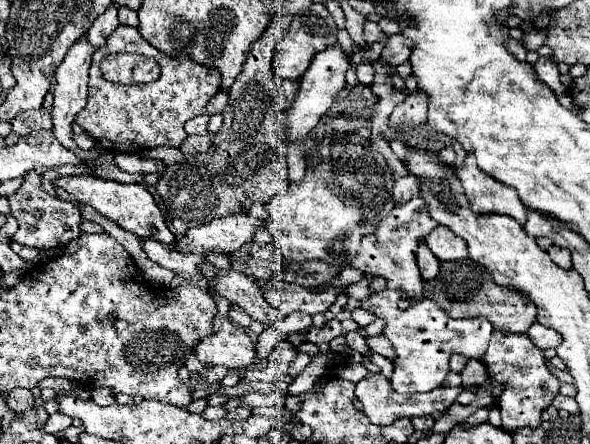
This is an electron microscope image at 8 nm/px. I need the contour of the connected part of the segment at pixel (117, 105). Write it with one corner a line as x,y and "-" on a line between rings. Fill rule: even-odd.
119,25
107,39
107,45
97,49
93,53
93,61
89,67
89,99
85,109
77,115
75,123
89,133
95,141
99,141
99,145
103,149
107,149
109,153
139,153
145,147
161,147
161,145
169,145
169,147
179,147
179,143
185,141
187,133
183,129
185,121
203,115
205,113
205,105
209,103
209,99
219,91
219,75
215,75
215,71
207,71
207,67
195,67
195,63
179,63
179,59
167,59
161,51
155,51
141,35
135,27
123,27
-
111,53
141,53
145,57
153,57
159,65
161,65
161,79
149,83
149,85
117,85
111,83
107,79
101,77
101,69
99,63
105,55

